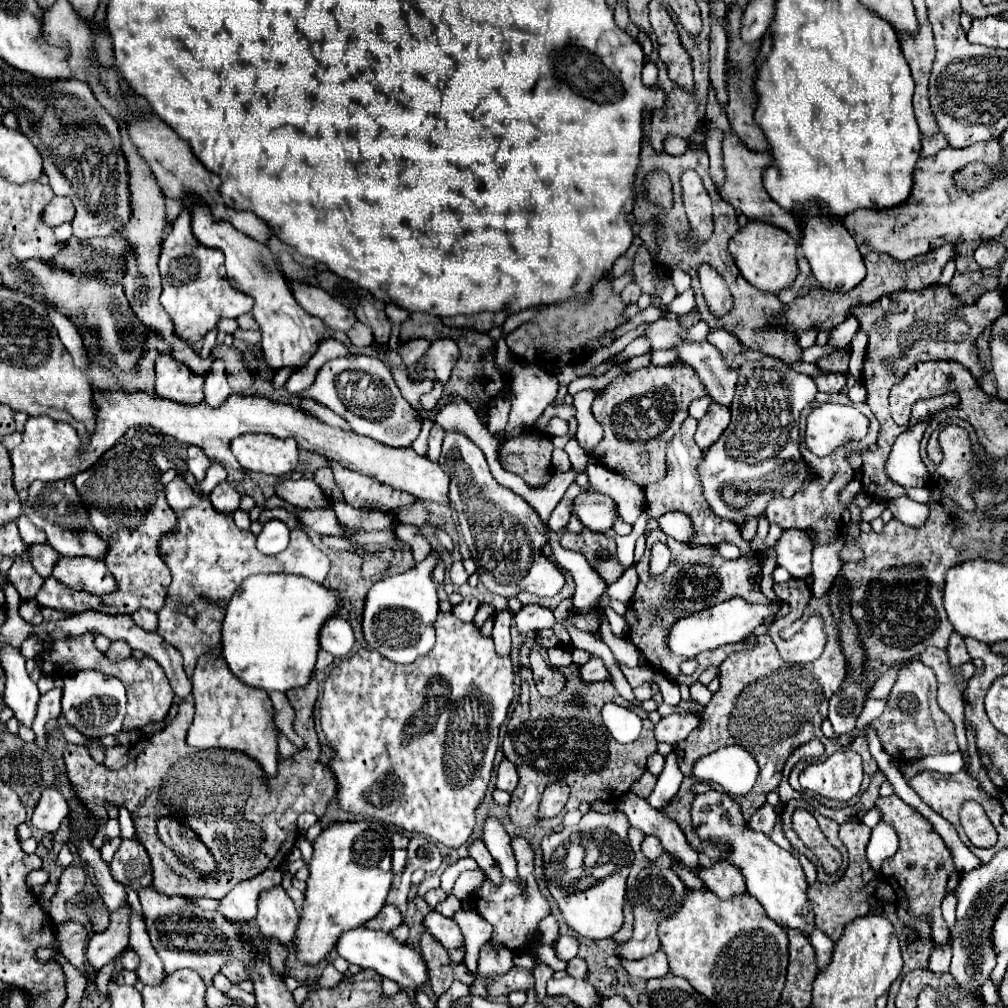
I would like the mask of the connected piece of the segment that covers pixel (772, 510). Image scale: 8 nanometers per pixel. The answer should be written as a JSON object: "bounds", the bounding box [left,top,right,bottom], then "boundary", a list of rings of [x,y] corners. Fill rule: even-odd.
{"bounds":[766,392,880,544],"boundary":[[[818,392],[816,398],[814,398],[814,402],[812,402],[808,408],[804,408],[804,412],[802,412],[802,416],[800,416],[800,428],[802,428],[802,430],[804,430],[804,426],[806,426],[808,414],[810,414],[816,406],[826,404],[826,402],[851,405],[858,408],[860,412],[864,412],[864,416],[868,416],[868,420],[870,420],[868,438],[864,438],[864,440],[860,440],[860,442],[846,444],[844,448],[838,448],[832,456],[816,456],[816,454],[812,454],[812,452],[806,448],[804,438],[802,438],[802,440],[800,440],[800,442],[802,442],[802,444],[800,444],[802,456],[804,456],[804,460],[820,474],[820,478],[814,480],[814,482],[810,482],[810,484],[806,484],[806,486],[804,486],[798,494],[794,494],[792,498],[776,498],[776,500],[768,506],[768,512],[766,512],[768,522],[774,522],[774,524],[778,524],[778,526],[782,526],[782,528],[800,528],[800,530],[814,528],[814,532],[816,532],[814,544],[828,544],[828,542],[832,542],[832,540],[838,536],[838,530],[840,530],[840,528],[836,528],[836,522],[842,518],[842,512],[844,512],[844,504],[838,500],[838,494],[840,494],[840,490],[854,478],[854,470],[850,468],[850,464],[848,464],[846,458],[848,458],[850,452],[858,452],[858,454],[860,454],[860,452],[864,452],[870,444],[874,444],[876,438],[878,438],[878,430],[880,430],[876,416],[872,414],[872,410],[870,410],[866,404],[855,404],[850,401],[850,398],[848,398],[846,394],[822,394],[822,392]]]}

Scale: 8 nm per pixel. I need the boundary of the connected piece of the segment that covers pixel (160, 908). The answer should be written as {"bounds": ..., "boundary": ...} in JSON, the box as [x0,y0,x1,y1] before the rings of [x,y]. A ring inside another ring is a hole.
{"bounds":[138,888,248,986],"boundary":[[[154,888],[138,890],[138,898],[146,916],[146,926],[152,946],[164,960],[166,974],[190,968],[200,974],[206,986],[212,986],[212,978],[228,960],[242,962],[244,956],[248,956],[248,952],[240,948],[240,940],[236,940],[236,932],[232,932],[230,920],[226,920],[222,914],[202,910],[190,904],[184,896],[160,894]]]}

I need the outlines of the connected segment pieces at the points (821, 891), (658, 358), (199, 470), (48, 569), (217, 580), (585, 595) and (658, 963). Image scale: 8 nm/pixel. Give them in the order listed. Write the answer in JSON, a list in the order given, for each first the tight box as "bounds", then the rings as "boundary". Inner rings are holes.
[{"bounds":[808,822,882,942],"boundary":[[[844,822],[840,824],[840,840],[846,844],[850,852],[850,866],[844,876],[832,884],[814,882],[814,886],[808,888],[808,898],[812,902],[814,914],[816,914],[816,928],[822,930],[828,938],[838,942],[838,938],[844,932],[844,926],[852,922],[858,916],[866,916],[870,910],[870,896],[876,894],[878,884],[882,882],[882,876],[874,872],[866,858],[866,844],[870,840],[870,828],[862,822]]]},{"bounds":[650,350,679,365],"boundary":[[[650,350],[653,365],[674,365],[679,361],[675,350]]]},{"bounds":[186,446,212,482],"boundary":[[[190,446],[190,448],[188,448],[188,458],[186,458],[186,462],[188,462],[188,468],[190,468],[190,472],[194,474],[196,482],[202,482],[202,480],[204,480],[206,470],[208,470],[210,464],[212,464],[210,458],[208,458],[208,464],[206,464],[206,454],[204,454],[202,448],[198,448],[198,446]]]},{"bounds":[28,544,60,578],"boundary":[[[36,544],[36,546],[32,546],[28,556],[32,560],[32,566],[36,568],[36,572],[42,578],[52,576],[52,570],[54,570],[58,558],[60,558],[60,554],[52,546],[48,546],[48,544]]]},{"bounds":[158,476,330,676],"boundary":[[[176,476],[170,484],[166,484],[164,492],[166,502],[172,506],[178,522],[176,528],[164,534],[158,542],[158,552],[172,570],[168,598],[164,608],[158,612],[160,618],[158,634],[172,646],[180,648],[184,656],[184,670],[188,676],[192,676],[194,666],[204,652],[214,652],[218,656],[222,650],[220,628],[226,606],[220,606],[218,600],[228,602],[236,592],[236,588],[250,574],[260,572],[300,574],[314,582],[324,584],[330,570],[330,560],[322,550],[318,550],[312,544],[312,540],[304,530],[292,530],[290,546],[284,552],[276,556],[260,554],[256,548],[256,536],[250,530],[240,530],[234,524],[232,516],[216,512],[216,508],[212,508],[212,502],[208,498],[198,498],[180,476]],[[180,606],[190,606],[194,608],[196,614],[188,616],[180,612]]]},{"bounds":[548,532,606,614],"boundary":[[[552,532],[548,534],[548,542],[552,546],[552,554],[556,554],[556,562],[569,571],[574,579],[576,588],[574,593],[574,612],[576,614],[586,614],[588,610],[592,610],[602,592],[606,590],[606,582],[600,578],[596,570],[594,570],[588,563],[588,560],[584,560],[582,554],[578,552],[570,552],[570,550],[564,550],[558,542],[558,538],[562,536],[562,532]]]},{"bounds":[622,950,668,980],"boundary":[[[662,950],[642,958],[642,960],[622,960],[622,966],[626,968],[628,974],[632,976],[638,976],[638,978],[644,978],[644,980],[650,980],[650,978],[660,978],[660,976],[666,976],[668,974],[668,960],[666,960],[666,954]]]}]

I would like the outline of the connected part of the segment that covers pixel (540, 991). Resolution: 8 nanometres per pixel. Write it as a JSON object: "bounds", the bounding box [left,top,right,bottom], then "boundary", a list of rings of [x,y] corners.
{"bounds":[532,958,554,1002],"boundary":[[[536,958],[536,964],[538,964],[538,966],[532,968],[532,974],[534,974],[534,988],[536,988],[536,994],[538,994],[538,1002],[542,1002],[544,996],[546,996],[546,980],[552,978],[554,970],[552,970],[548,964],[544,964],[540,958]]]}

